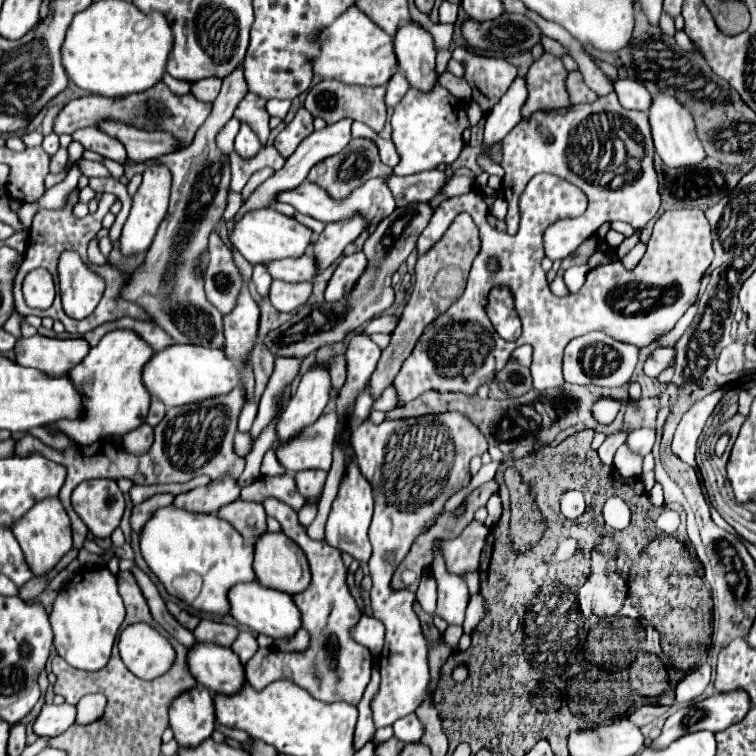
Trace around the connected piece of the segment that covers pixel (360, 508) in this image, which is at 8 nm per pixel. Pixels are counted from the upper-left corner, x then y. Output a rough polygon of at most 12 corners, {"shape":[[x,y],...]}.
{"shape":[[350,462],[326,540],[366,562],[372,488]]}

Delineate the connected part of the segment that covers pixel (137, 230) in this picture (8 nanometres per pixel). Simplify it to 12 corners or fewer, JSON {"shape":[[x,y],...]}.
{"shape":[[150,166],[132,198],[120,252],[150,248],[168,214],[170,170]]}

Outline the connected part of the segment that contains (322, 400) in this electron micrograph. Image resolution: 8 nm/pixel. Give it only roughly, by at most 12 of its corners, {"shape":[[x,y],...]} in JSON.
{"shape":[[314,362],[282,412],[278,442],[316,422],[330,400],[328,368]]}

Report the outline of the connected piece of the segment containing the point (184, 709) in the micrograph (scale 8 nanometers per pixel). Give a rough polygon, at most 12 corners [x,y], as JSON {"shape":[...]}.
{"shape":[[204,686],[176,698],[170,728],[180,748],[212,736],[216,712]]}

